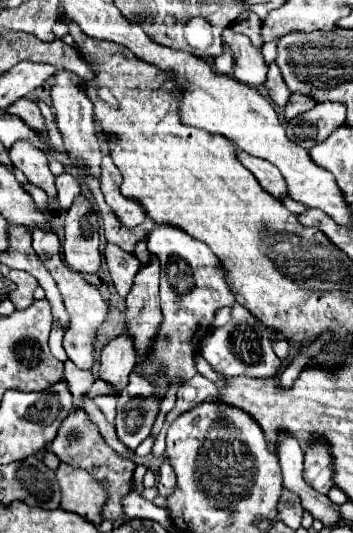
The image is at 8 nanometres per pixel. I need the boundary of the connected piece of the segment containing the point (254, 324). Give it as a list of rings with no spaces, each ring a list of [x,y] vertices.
[[[238,303],[232,307],[232,321],[224,327],[212,329],[202,339],[200,355],[212,365],[212,369],[216,373],[220,373],[224,377],[246,375],[252,379],[270,379],[270,377],[278,375],[282,369],[282,361],[272,351],[272,341],[270,341],[268,329],[262,327],[262,323],[258,323],[258,319],[254,319],[254,315]]]

